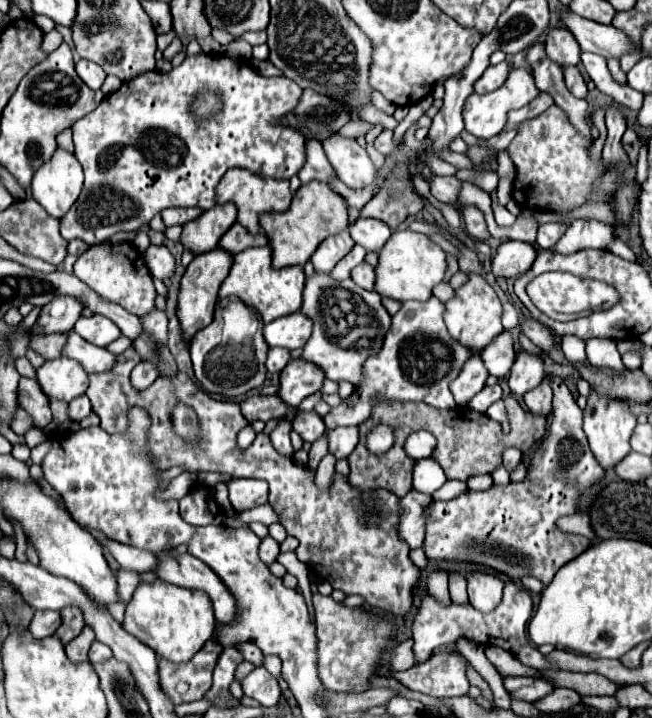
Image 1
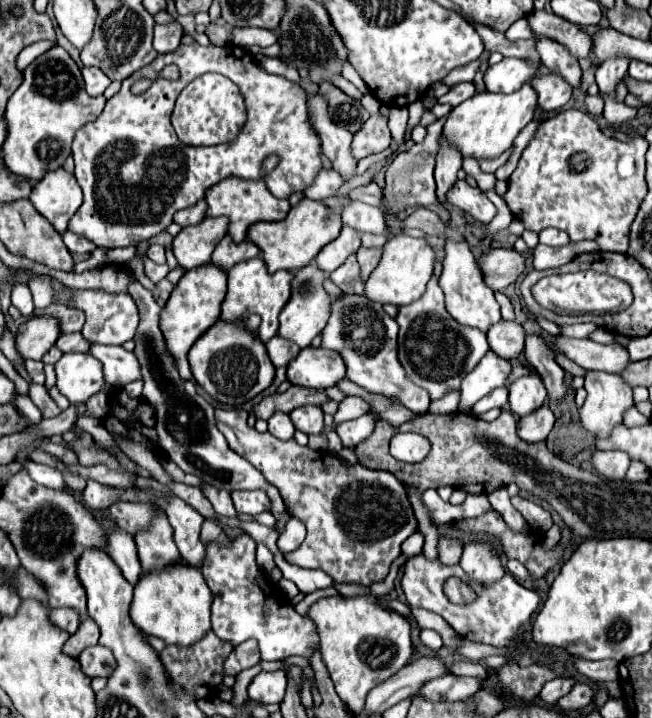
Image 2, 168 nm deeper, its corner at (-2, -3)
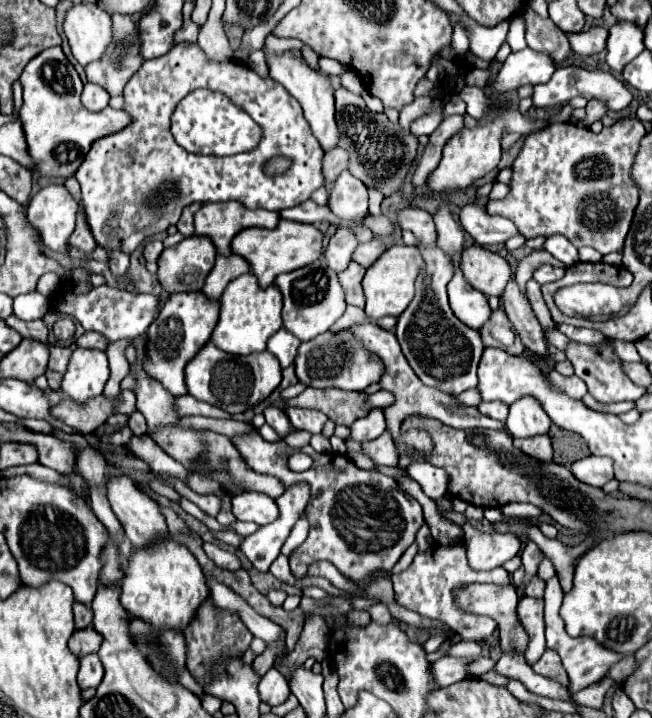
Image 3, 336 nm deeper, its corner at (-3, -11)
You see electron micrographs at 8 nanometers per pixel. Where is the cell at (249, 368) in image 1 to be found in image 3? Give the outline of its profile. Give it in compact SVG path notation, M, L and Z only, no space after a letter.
M212 340L188 362L186 366L186 386L188 392L212 406L218 406L230 414L246 412L264 398L270 396L278 388L282 380L280 364L270 352L248 354L248 356L234 356L220 350Z

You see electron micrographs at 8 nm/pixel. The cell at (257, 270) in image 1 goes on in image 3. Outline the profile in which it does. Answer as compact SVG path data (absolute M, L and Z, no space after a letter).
M252 272L232 280L224 294L220 296L220 320L212 332L212 340L220 350L246 356L252 352L264 352L266 342L272 334L282 328L282 294L276 284L268 286L266 290L258 286L258 280Z

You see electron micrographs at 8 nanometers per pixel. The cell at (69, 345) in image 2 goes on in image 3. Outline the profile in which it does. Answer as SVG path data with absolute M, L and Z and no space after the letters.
M84 332L76 340L78 348L96 348L96 350L106 350L106 340L104 336L96 336L96 332Z

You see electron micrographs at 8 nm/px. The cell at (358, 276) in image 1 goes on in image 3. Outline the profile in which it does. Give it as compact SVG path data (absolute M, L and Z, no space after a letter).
M372 240L368 244L360 244L360 248L354 252L354 262L358 262L360 266L364 268L370 268L378 258L380 254L384 254L386 246L382 244L382 240Z

